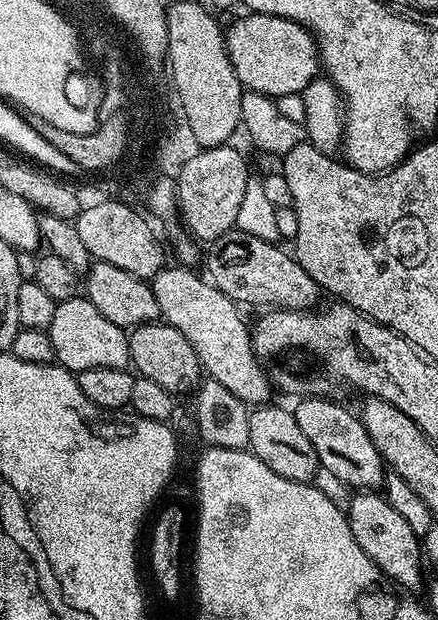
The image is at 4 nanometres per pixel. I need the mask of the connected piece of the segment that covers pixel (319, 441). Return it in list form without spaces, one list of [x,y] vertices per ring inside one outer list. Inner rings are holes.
[[[313,395],[299,398],[295,402],[294,412],[298,427],[302,427],[302,435],[310,439],[322,469],[334,471],[334,475],[338,475],[338,479],[342,479],[353,490],[379,490],[384,484],[386,466],[378,447],[374,447],[366,427],[353,410],[351,413],[346,406],[328,399],[324,395]]]

